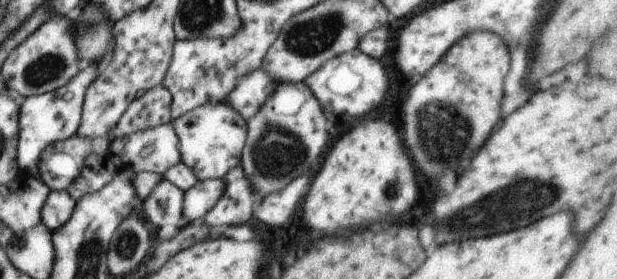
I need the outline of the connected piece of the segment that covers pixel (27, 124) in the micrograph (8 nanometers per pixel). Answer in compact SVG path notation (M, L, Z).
M99 63L87 64L64 87L42 95L31 95L25 99L19 111L19 134L17 162L21 173L37 176L40 156L44 148L53 143L67 140L78 132L82 117L82 104L86 90L99 76L102 66Z

